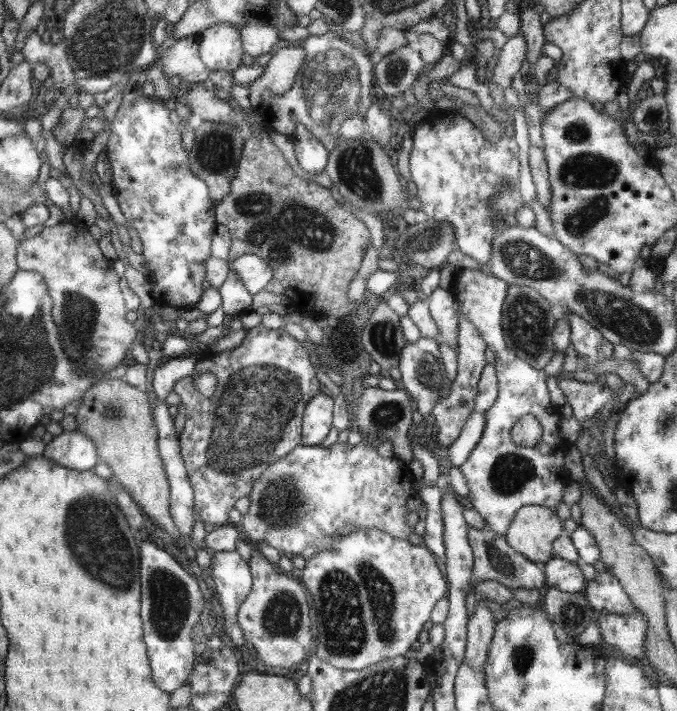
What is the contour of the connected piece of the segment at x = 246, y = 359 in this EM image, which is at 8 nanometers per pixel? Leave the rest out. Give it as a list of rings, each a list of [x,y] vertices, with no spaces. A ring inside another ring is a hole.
[[[261,324],[245,331],[245,338],[238,347],[219,353],[207,353],[197,362],[195,373],[212,372],[218,380],[211,398],[202,397],[191,376],[180,379],[173,388],[186,408],[186,422],[179,441],[187,474],[194,488],[195,511],[203,523],[218,527],[231,524],[228,512],[234,508],[238,498],[251,494],[255,480],[268,467],[302,444],[304,411],[321,394],[320,382],[310,362],[308,350],[298,340],[286,340],[284,328],[276,330],[276,338],[280,340],[272,340],[273,330]]]

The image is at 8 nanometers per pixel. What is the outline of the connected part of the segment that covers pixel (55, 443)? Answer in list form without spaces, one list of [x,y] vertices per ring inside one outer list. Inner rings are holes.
[[[63,431],[50,441],[43,456],[70,470],[93,470],[100,462],[96,444],[81,431]]]

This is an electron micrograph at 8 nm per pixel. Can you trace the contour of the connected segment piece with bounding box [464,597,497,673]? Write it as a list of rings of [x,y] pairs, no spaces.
[[[478,598],[475,614],[469,618],[467,629],[467,645],[465,649],[465,664],[472,669],[483,672],[489,646],[495,634],[496,620],[493,612]]]

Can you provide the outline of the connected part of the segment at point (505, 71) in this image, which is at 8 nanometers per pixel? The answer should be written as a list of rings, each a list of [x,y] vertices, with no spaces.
[[[520,32],[508,39],[500,50],[492,78],[488,78],[490,82],[494,82],[497,87],[503,88],[503,90],[511,86],[514,75],[520,71],[522,62],[526,60],[525,42],[526,39]]]

